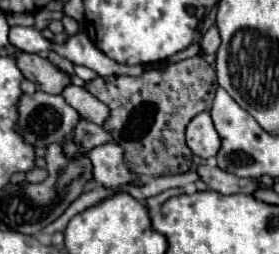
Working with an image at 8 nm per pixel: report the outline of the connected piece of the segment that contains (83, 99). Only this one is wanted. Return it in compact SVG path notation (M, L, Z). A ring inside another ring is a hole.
M68 85L62 91L62 97L88 121L102 125L108 117L110 117L110 109L106 107L106 103L102 103L100 99L96 99L94 95L90 95L86 89L76 87L76 85Z

